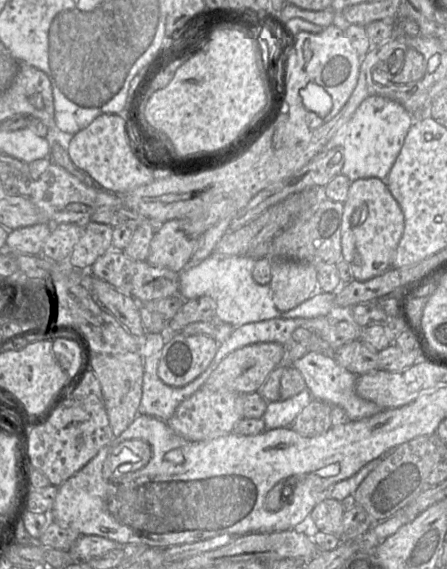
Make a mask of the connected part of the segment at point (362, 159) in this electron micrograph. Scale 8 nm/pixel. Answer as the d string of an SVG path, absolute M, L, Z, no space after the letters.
M370 96L361 103L350 121L330 139L324 150L343 148L341 174L351 182L373 177L386 180L414 121L413 116L398 102L381 96Z

